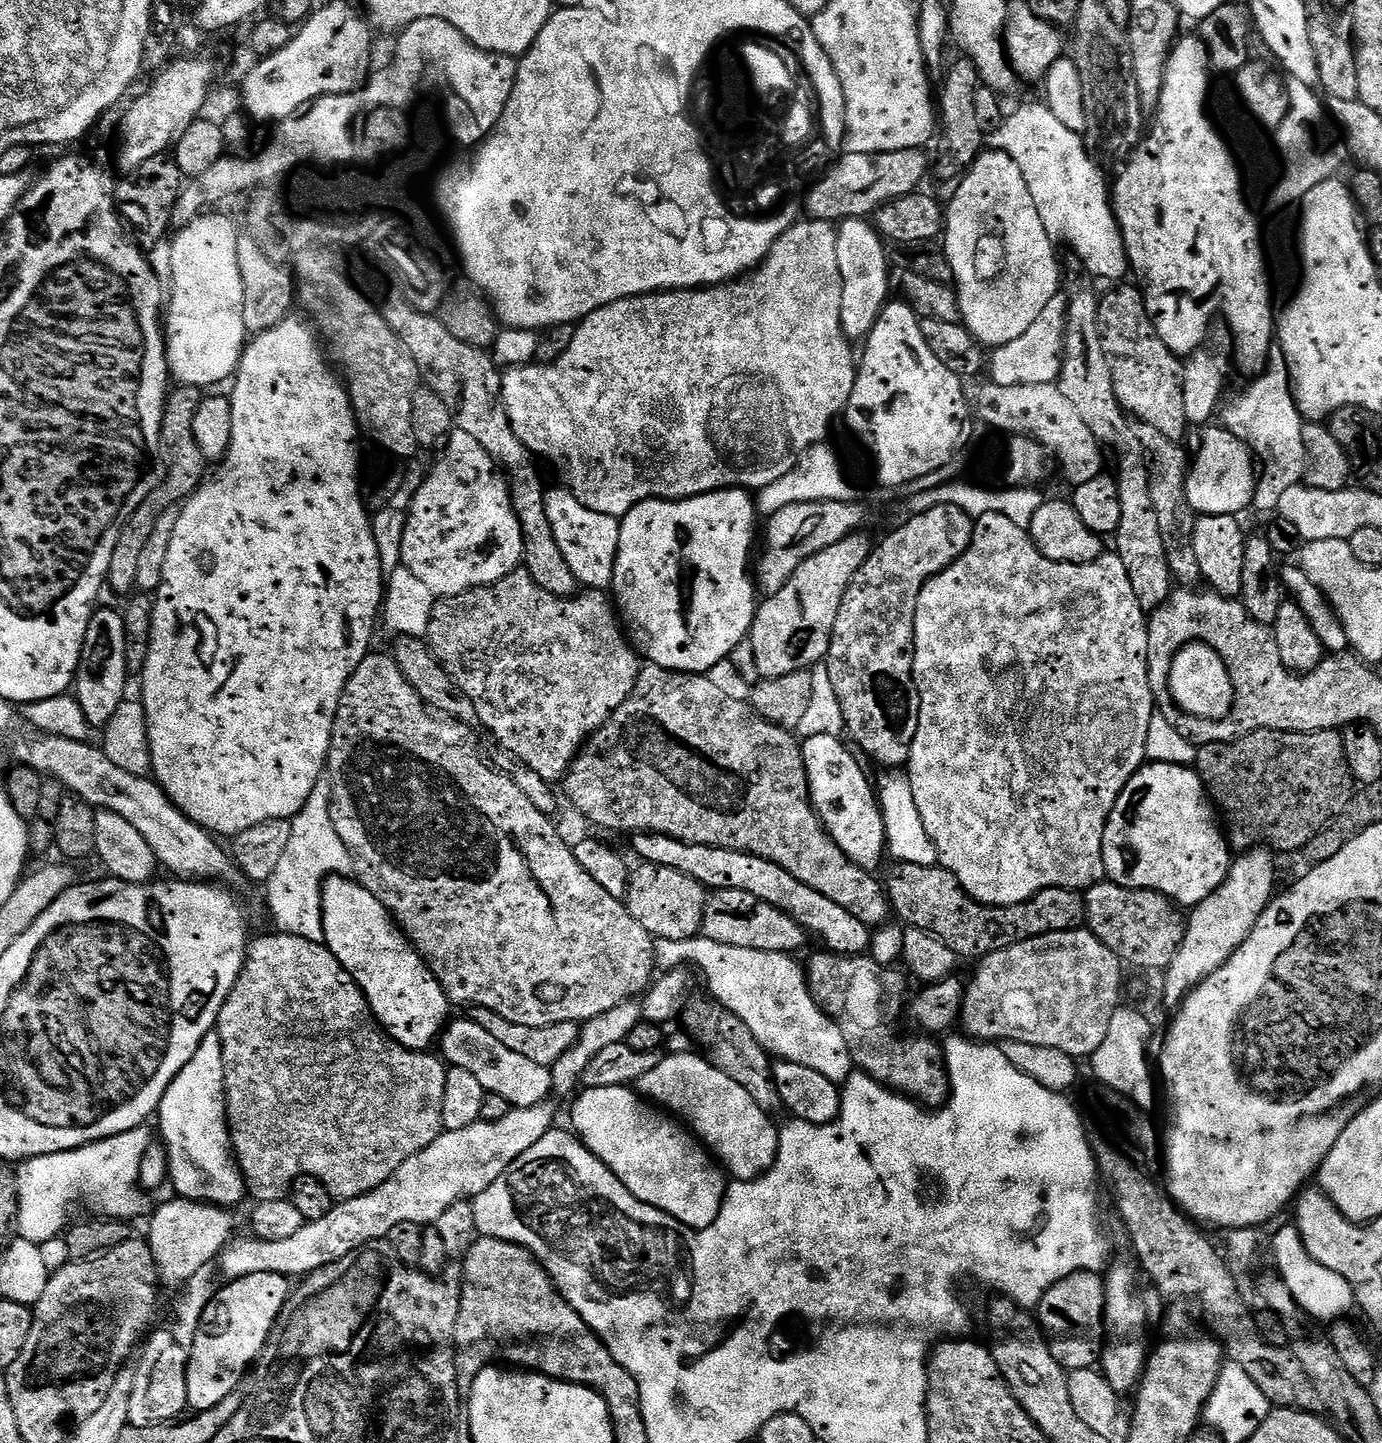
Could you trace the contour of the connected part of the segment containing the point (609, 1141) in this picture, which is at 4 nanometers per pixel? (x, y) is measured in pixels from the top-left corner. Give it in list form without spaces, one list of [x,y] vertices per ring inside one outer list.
[[[628,1086],[584,1088],[572,1102],[571,1131],[620,1179],[622,1186],[630,1190],[630,1194],[634,1194],[637,1202],[649,1204],[670,1214],[675,1220],[682,1222],[685,1228],[709,1228],[714,1218],[718,1218],[726,1191],[725,1173],[718,1167],[708,1149],[683,1123],[657,1110]]]

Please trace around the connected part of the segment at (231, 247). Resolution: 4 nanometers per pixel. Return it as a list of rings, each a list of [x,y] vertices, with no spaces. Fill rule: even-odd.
[[[201,214],[189,225],[183,225],[172,244],[172,288],[170,284],[170,299],[166,304],[166,355],[168,357],[168,370],[171,379],[177,385],[190,388],[208,390],[211,384],[220,384],[223,380],[231,381],[236,375],[236,368],[240,365],[240,356],[246,347],[246,329],[242,316],[242,274],[238,270],[238,231],[233,221],[221,214]]]

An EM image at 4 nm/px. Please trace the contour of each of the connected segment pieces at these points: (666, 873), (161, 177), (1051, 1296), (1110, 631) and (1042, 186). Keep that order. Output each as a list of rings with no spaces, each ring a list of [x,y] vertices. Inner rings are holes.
[[[645,863],[639,867],[633,867],[628,878],[626,907],[630,918],[634,918],[634,922],[638,922],[638,926],[642,926],[642,930],[646,930],[657,941],[683,942],[699,937],[704,926],[704,885],[673,868]]]
[[[171,155],[155,156],[150,162],[142,162],[138,170],[127,173],[124,181],[117,183],[114,195],[121,221],[133,233],[137,232],[148,244],[156,244],[168,232],[172,224],[172,211],[177,211],[186,184],[181,165],[171,160]]]
[[[1075,1272],[1050,1286],[1038,1305],[1040,1331],[1065,1370],[1091,1368],[1104,1347],[1104,1280],[1095,1272]]]
[[[987,512],[975,517],[972,526],[972,541],[965,550],[964,555],[957,558],[948,568],[943,568],[938,575],[932,576],[924,584],[920,591],[920,597],[916,603],[916,617],[914,618],[914,658],[912,659],[912,677],[916,683],[916,693],[920,699],[920,713],[918,714],[918,730],[914,734],[914,742],[910,746],[910,754],[906,765],[906,783],[914,794],[914,806],[918,806],[918,814],[922,818],[922,826],[926,834],[936,847],[936,858],[939,867],[944,868],[959,882],[960,887],[968,895],[973,896],[980,904],[989,904],[995,908],[1005,908],[1026,902],[1034,898],[1047,888],[1071,888],[1073,890],[1087,890],[1105,879],[1104,855],[1102,854],[1102,838],[1104,827],[1110,818],[1110,814],[1116,805],[1116,799],[1122,794],[1126,782],[1139,768],[1143,768],[1148,755],[1148,731],[1150,730],[1150,718],[1154,715],[1154,703],[1150,690],[1150,678],[1148,677],[1148,620],[1145,609],[1141,608],[1138,598],[1134,594],[1134,586],[1130,586],[1130,578],[1126,574],[1126,566],[1115,554],[1103,554],[1093,564],[1072,565],[1054,562],[1046,558],[1032,541],[1031,535],[1025,529],[1014,526],[1010,518],[1002,518],[1002,514]]]
[[[1045,103],[1026,104],[1013,113],[1011,111],[1002,126],[986,138],[986,144],[991,151],[1007,153],[1018,164],[1030,189],[1034,206],[1038,209],[1042,226],[1053,245],[1070,246],[1083,266],[1098,278],[1112,280],[1108,282],[1120,282],[1127,277],[1125,274],[1129,273],[1130,265],[1125,254],[1120,225],[1111,204],[1108,181],[1106,182],[1101,170],[1096,166],[1097,161],[1091,156],[1083,135],[1077,129],[1064,126]]]

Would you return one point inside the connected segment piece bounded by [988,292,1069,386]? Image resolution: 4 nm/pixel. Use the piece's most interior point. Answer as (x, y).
(1033, 358)

